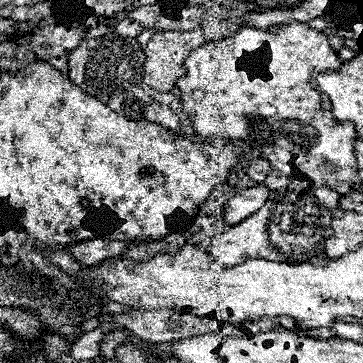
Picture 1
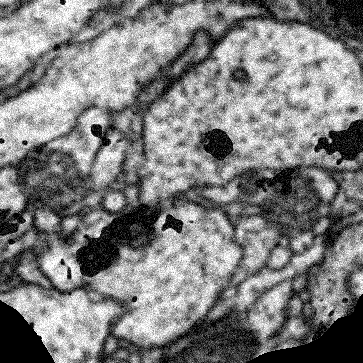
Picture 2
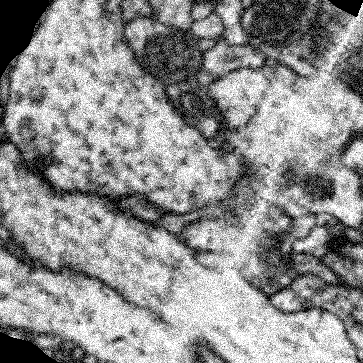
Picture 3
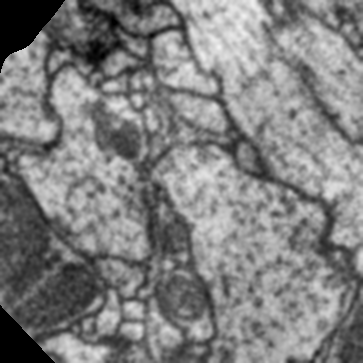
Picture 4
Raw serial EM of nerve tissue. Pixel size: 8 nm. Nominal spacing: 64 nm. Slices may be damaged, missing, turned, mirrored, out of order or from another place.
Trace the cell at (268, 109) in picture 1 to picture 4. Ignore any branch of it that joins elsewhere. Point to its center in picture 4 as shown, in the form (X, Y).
(84, 183)

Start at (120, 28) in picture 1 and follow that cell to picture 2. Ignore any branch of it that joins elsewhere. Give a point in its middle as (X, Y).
(301, 243)

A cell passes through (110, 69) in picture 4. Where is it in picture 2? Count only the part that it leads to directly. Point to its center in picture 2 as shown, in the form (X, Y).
(49, 222)

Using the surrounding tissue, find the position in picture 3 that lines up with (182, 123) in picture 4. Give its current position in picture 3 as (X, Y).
(225, 218)

